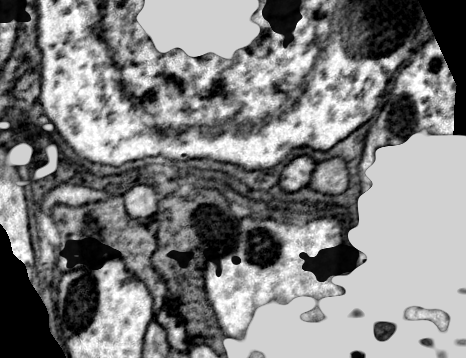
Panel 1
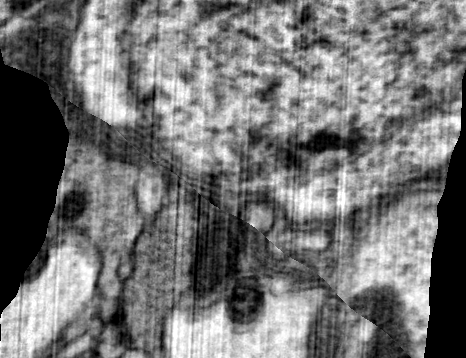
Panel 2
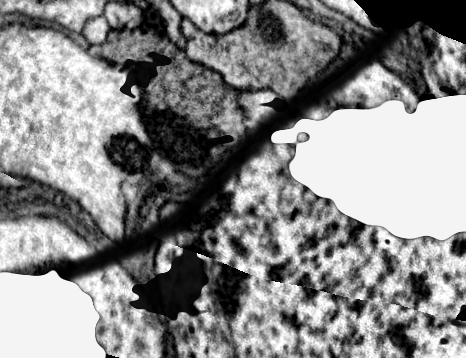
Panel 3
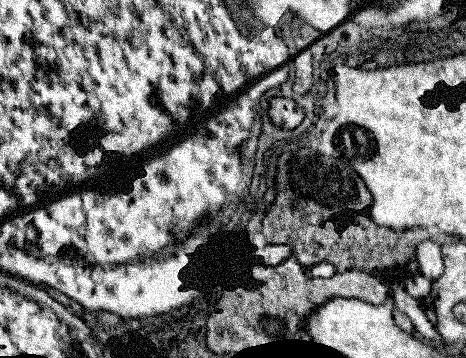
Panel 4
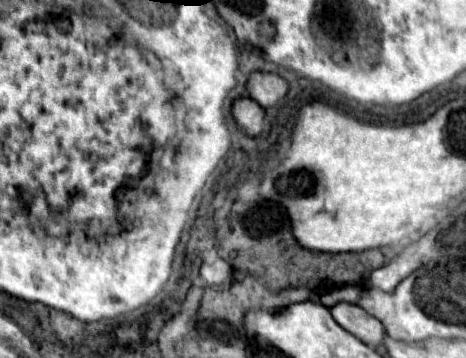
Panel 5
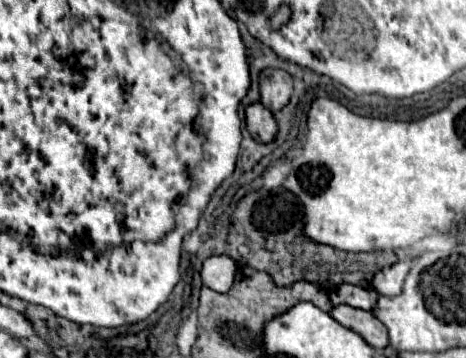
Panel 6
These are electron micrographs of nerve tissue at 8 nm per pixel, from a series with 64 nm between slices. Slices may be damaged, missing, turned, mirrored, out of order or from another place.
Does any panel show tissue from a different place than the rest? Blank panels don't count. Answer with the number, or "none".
none

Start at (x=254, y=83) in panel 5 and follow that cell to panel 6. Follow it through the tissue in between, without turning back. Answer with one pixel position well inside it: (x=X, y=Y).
(x=276, y=87)

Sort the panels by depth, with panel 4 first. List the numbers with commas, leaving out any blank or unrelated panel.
4, 2, 3, 6, 1, 5

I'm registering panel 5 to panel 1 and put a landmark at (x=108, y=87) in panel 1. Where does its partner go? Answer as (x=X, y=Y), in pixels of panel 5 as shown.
(x=98, y=255)

